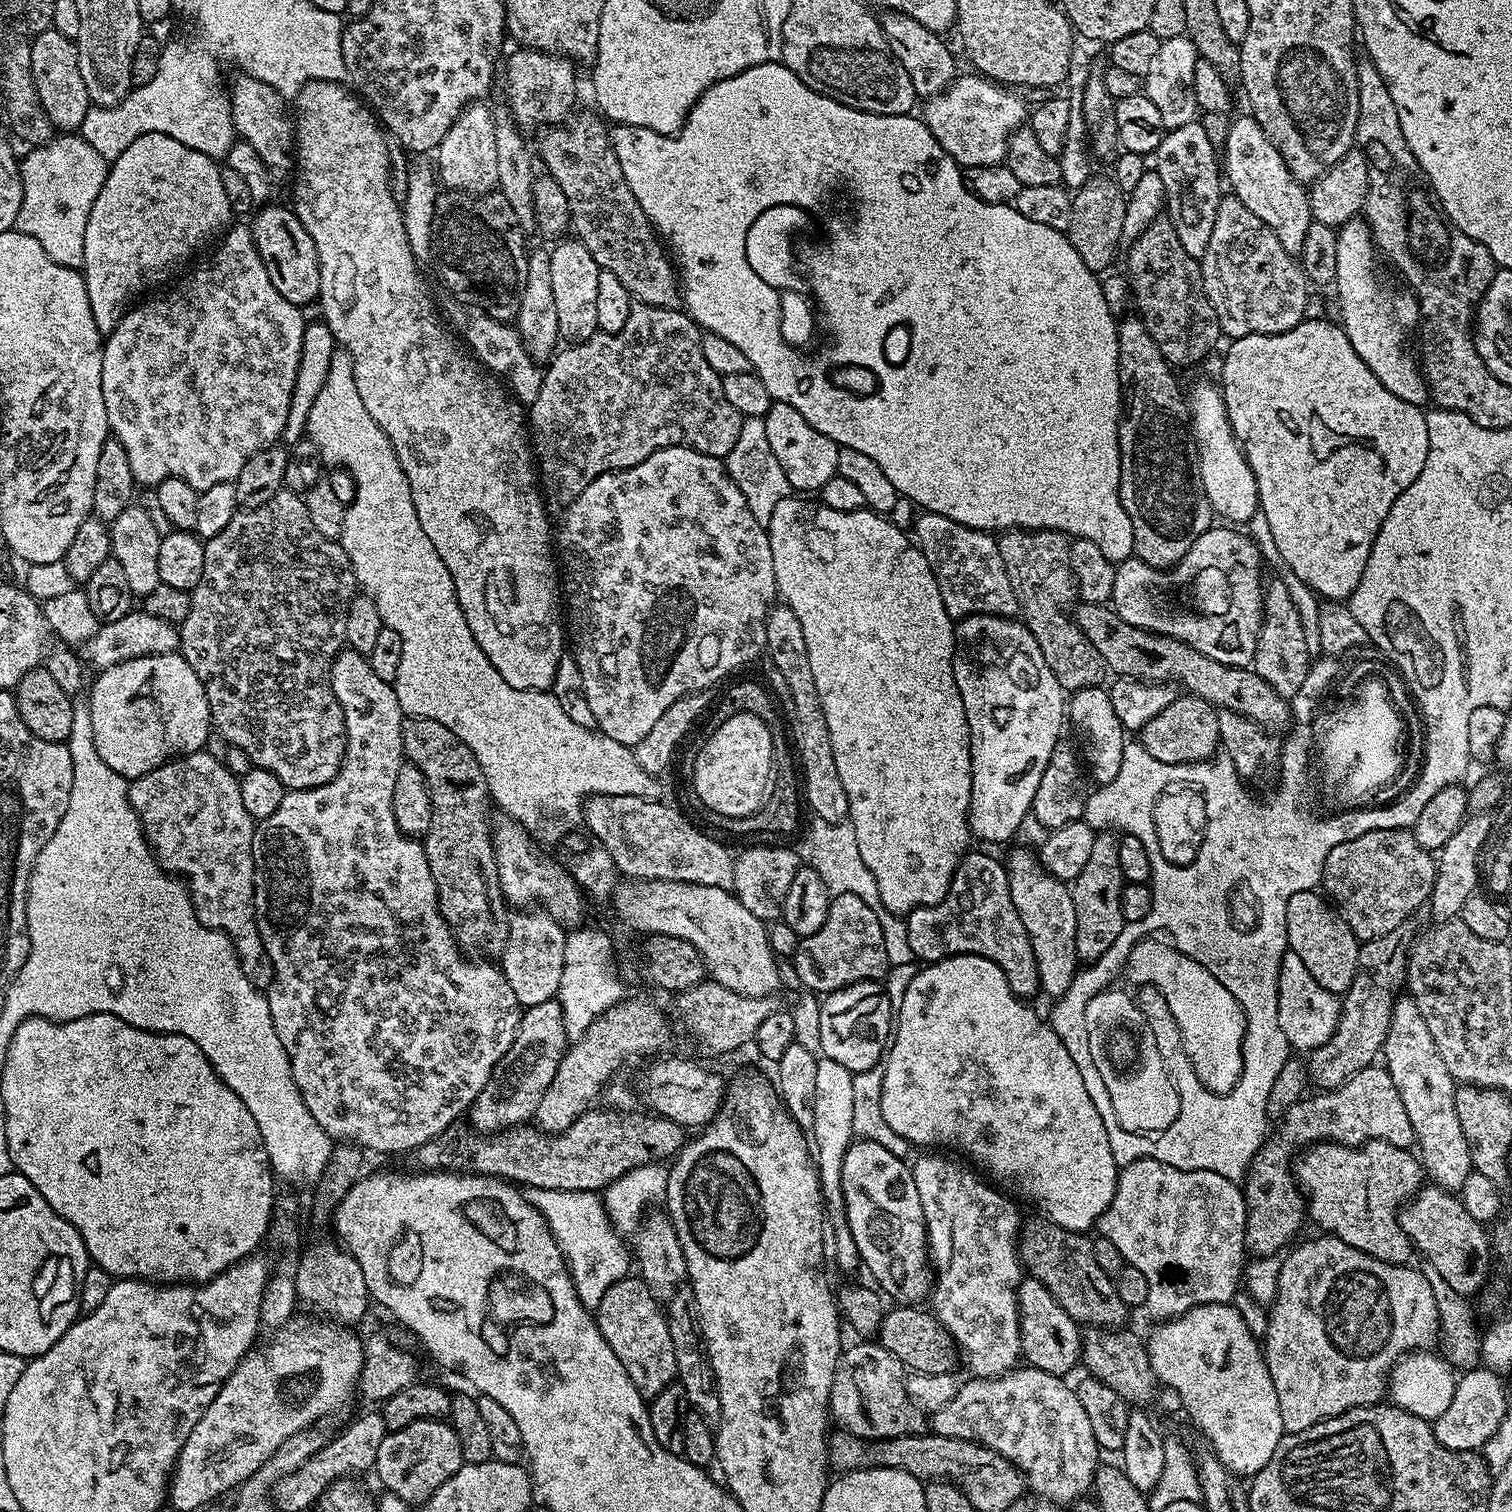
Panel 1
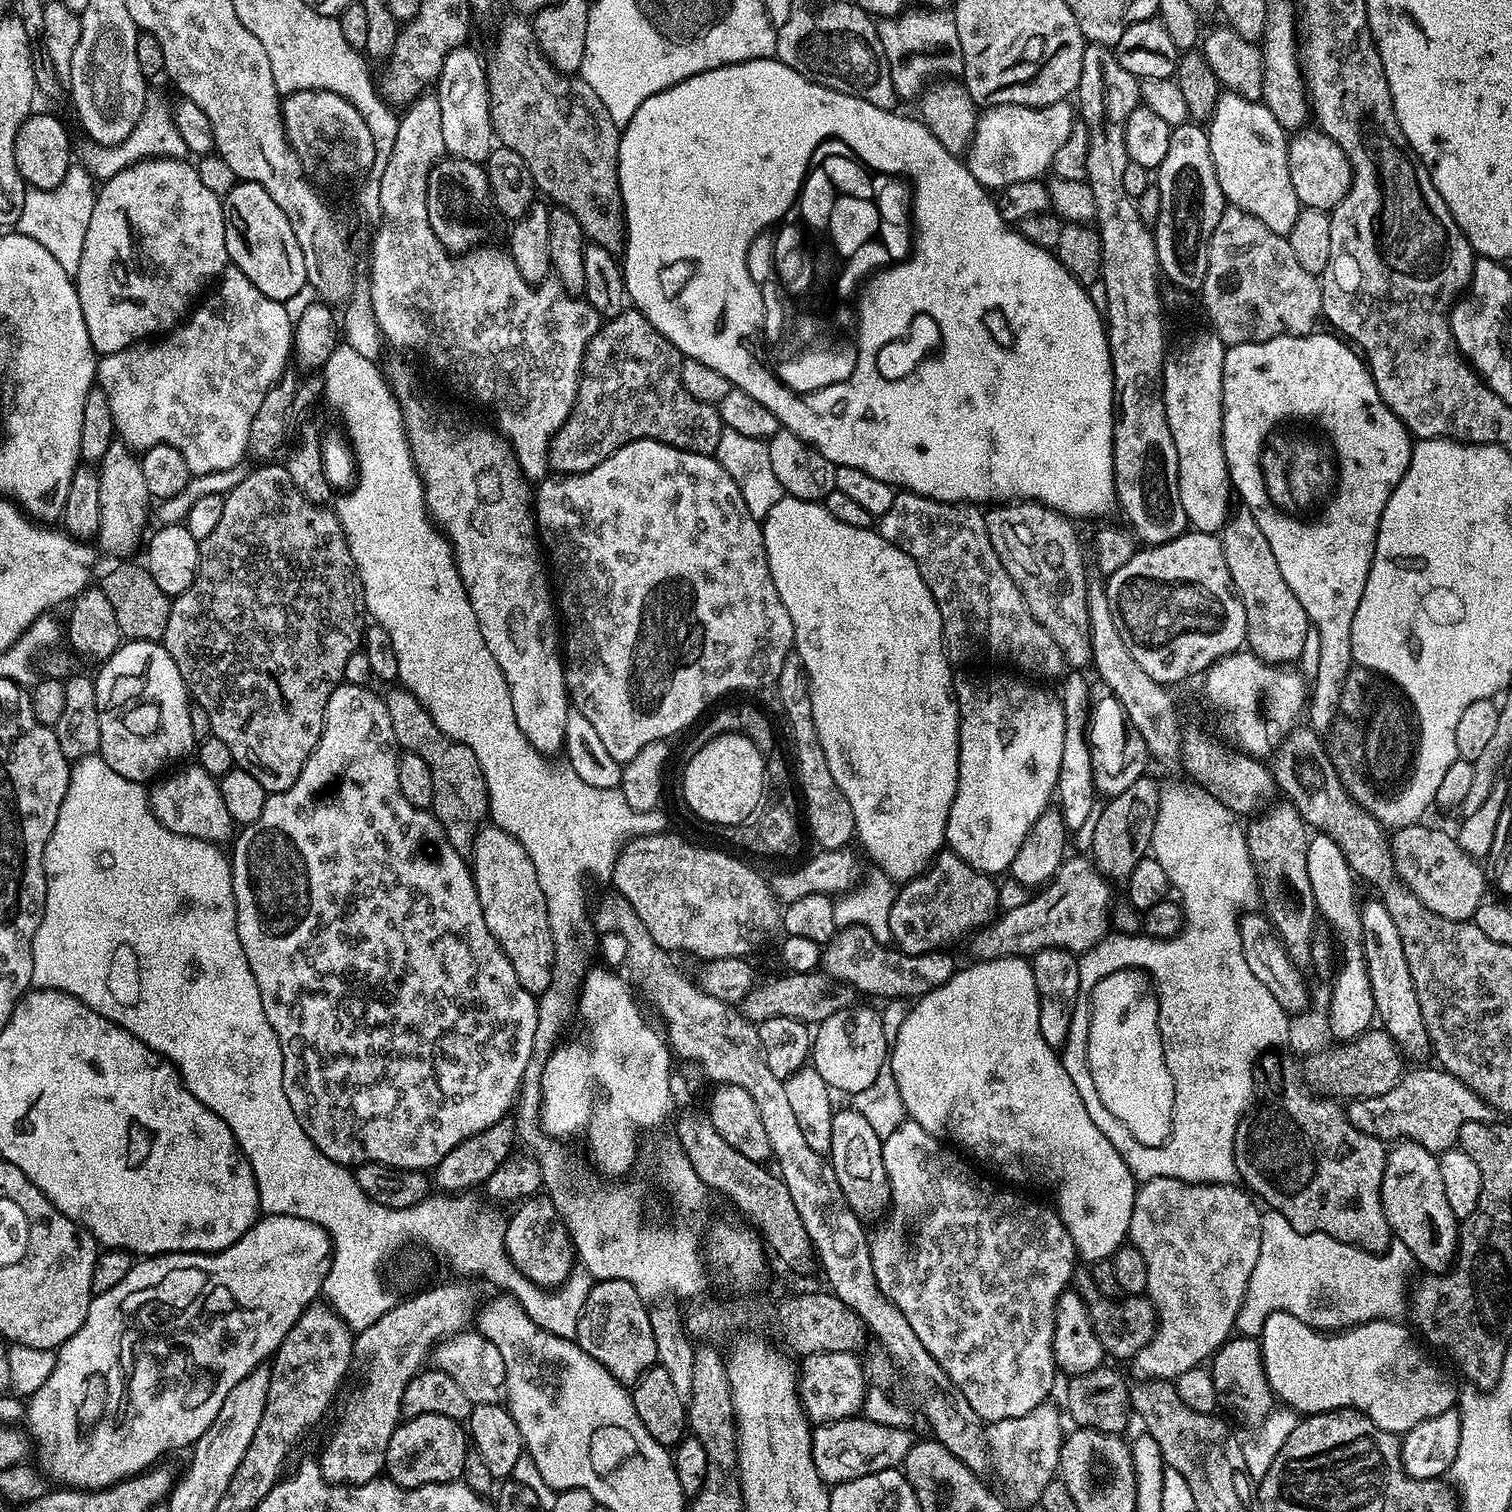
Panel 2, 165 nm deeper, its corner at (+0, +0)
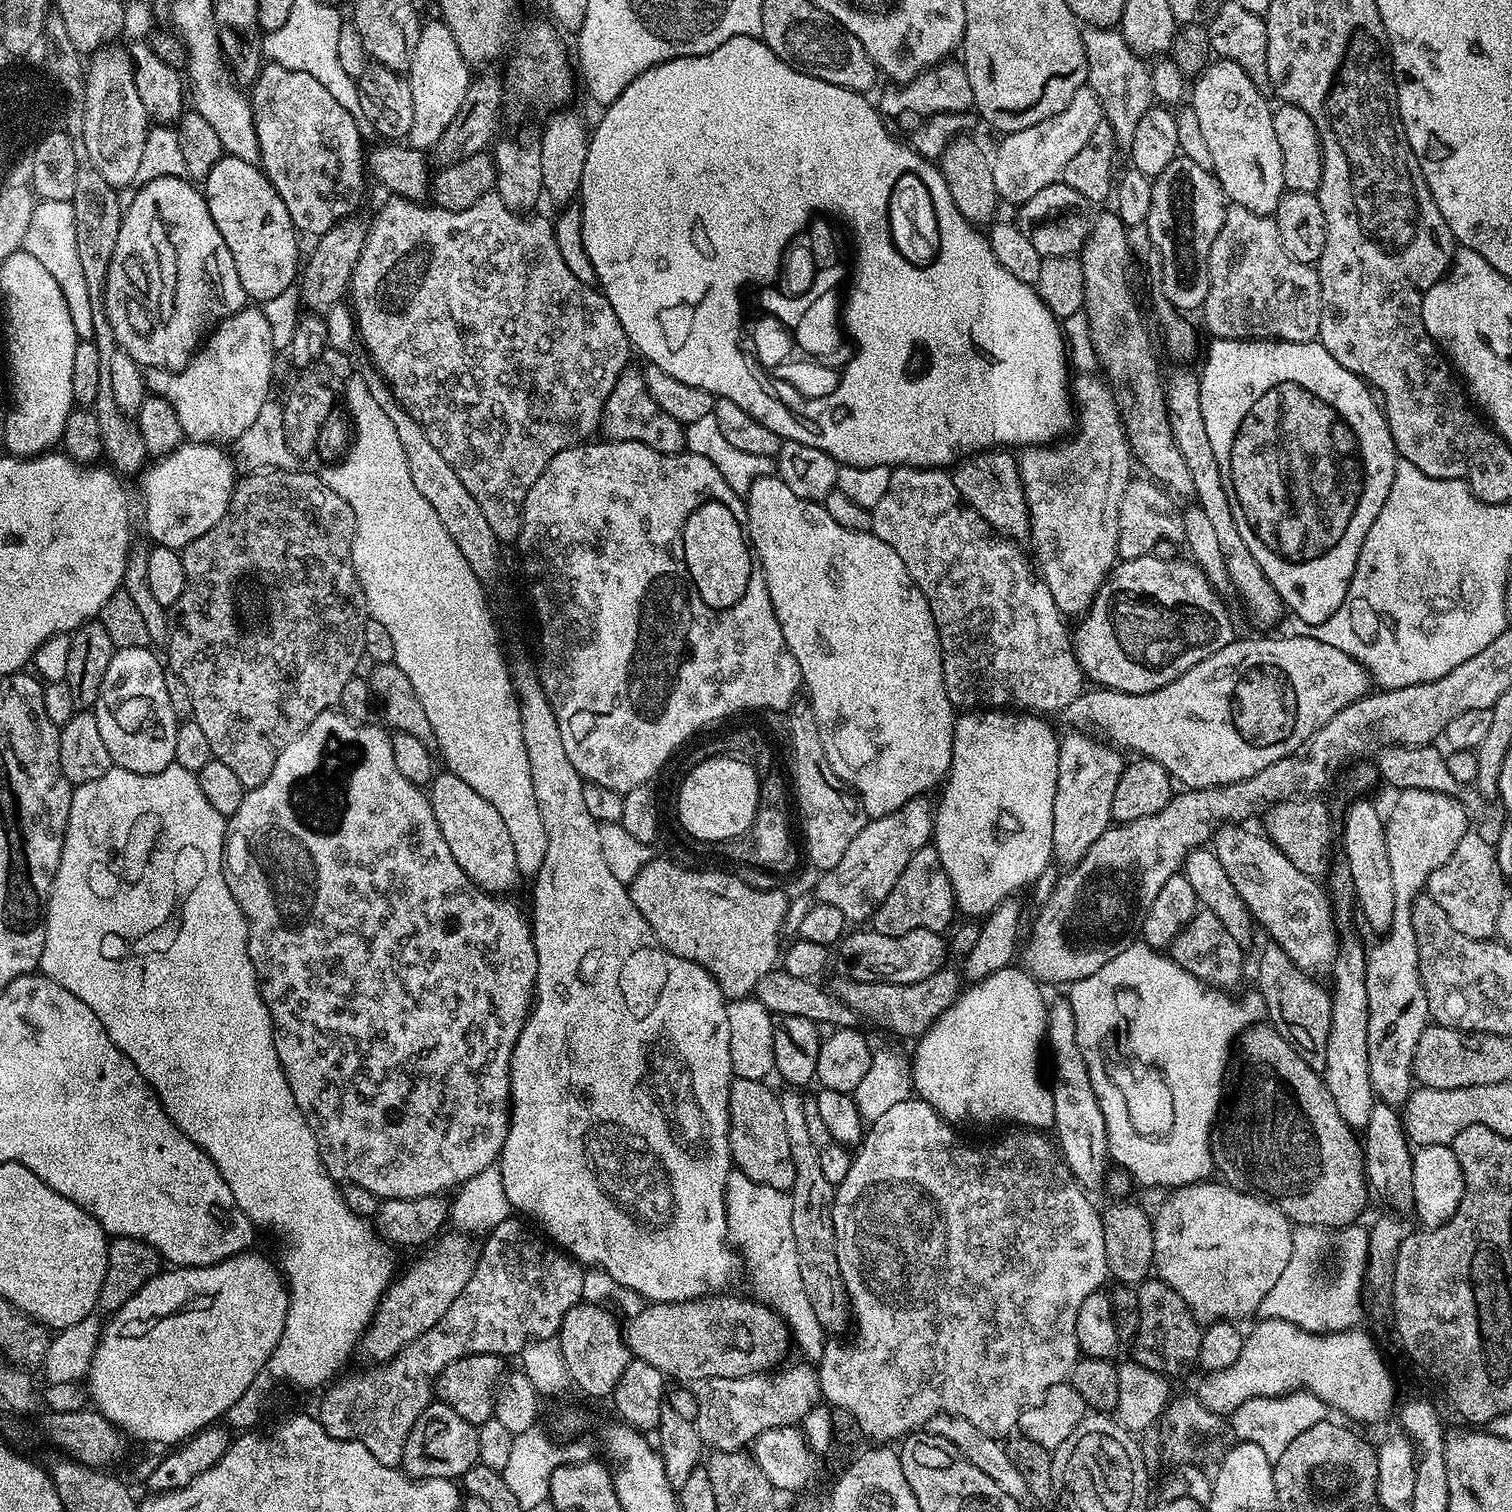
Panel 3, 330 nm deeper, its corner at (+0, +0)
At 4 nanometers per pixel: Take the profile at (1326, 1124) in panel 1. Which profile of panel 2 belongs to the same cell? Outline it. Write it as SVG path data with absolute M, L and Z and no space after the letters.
M1439 1066L1431 1067L1407 1071L1398 1086L1386 1090L1386 1094L1351 1101L1346 1108L1348 1121L1385 1142L1418 1142L1418 1146L1426 1146L1426 1150L1437 1154L1457 1147L1462 1126L1466 1122L1489 1122L1494 1110L1454 1074Z

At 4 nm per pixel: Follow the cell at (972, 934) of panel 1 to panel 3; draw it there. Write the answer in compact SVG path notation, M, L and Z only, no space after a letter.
M935 846L920 848L906 862L906 870L898 874L898 882L894 882L894 890L886 894L886 898L878 906L870 921L871 931L878 934L910 934L910 930L930 930L943 933L953 923L957 915L956 895L950 886L950 878L946 878L946 870L942 870L942 862L938 858Z

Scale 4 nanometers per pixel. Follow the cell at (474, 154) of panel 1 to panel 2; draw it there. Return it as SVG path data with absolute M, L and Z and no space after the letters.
M469 46L451 48L442 62L442 70L434 84L434 95L438 98L438 107L442 110L442 122L438 126L440 140L449 157L466 159L472 163L483 165L494 147L492 131L492 115L488 101L488 72L485 61Z

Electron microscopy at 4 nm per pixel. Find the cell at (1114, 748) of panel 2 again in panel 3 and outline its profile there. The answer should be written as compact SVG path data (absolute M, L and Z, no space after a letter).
M1084 730L1069 733L1061 739L1058 750L1058 790L1054 790L1052 835L1053 861L1060 863L1064 870L1080 862L1086 850L1090 850L1113 823L1114 786L1118 786L1118 778L1126 767L1125 757L1103 739L1093 738Z

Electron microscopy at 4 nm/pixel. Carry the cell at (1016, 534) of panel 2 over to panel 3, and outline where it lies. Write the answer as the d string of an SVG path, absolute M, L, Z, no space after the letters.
M989 450L986 452L973 452L972 455L964 457L951 469L950 475L954 486L960 491L960 498L965 504L972 507L980 517L992 528L994 532L1000 533L1005 538L1020 542L1030 532L1030 518L1028 517L1028 503L1020 477L1020 467L1015 455L1011 456L1008 450Z

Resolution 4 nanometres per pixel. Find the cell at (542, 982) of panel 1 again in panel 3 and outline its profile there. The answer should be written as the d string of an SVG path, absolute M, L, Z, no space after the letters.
M447 770L437 771L431 784L427 785L426 795L428 805L434 810L434 822L438 822L438 830L442 830L442 838L446 838L450 854L454 854L454 862L458 862L458 866L462 866L465 874L484 892L512 894L516 883L522 880L522 873L514 854L514 841L506 831L502 814L498 814L478 790L473 790L458 778L458 774Z

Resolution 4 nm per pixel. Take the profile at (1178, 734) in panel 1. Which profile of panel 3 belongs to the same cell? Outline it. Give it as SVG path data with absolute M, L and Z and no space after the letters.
M1297 798L1273 804L1263 813L1264 828L1276 848L1302 870L1302 874L1323 877L1329 871L1328 851L1332 848L1332 816L1320 798Z

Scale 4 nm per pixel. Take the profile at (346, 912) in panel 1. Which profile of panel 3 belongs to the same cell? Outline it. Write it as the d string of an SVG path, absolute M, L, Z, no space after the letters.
M329 710L323 712L318 718L314 718L314 722L310 722L310 726L306 726L306 730L302 730L302 734L298 734L298 738L294 738L294 742L290 742L290 746L286 746L286 750L282 750L282 754L278 754L278 762L274 762L274 770L270 770L270 778L266 778L266 782L262 782L262 786L247 789L242 798L242 806L238 806L238 810L234 810L234 814L227 817L224 833L224 877L230 886L230 894L234 894L242 914L248 920L248 953L258 977L260 993L272 1019L274 1046L280 1059L280 1069L284 1071L290 1090L294 1094L294 1102L298 1102L298 1106L318 1142L318 1154L333 1180L341 1185L363 1186L381 1201L385 1201L426 1198L427 1196L451 1193L470 1178L474 1178L474 1174L493 1167L499 1161L500 1152L506 1142L510 1119L512 1051L518 1042L518 1034L524 1023L528 1021L528 1014L534 999L536 975L538 974L538 958L536 957L536 947L532 941L529 921L526 919L525 913L524 916L520 913L519 906L512 901L512 898L484 892L465 874L462 866L458 866L458 862L454 862L454 854L450 854L450 846L446 846L446 838L442 838L442 830L438 830L438 822L434 822L434 810L428 805L425 789L406 782L406 778L398 771L398 765L394 763L392 737L383 727L380 728L375 728L372 722L351 720L339 710Z

